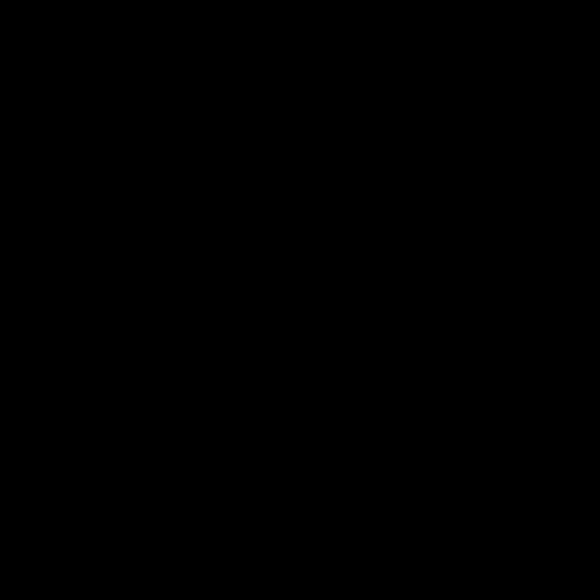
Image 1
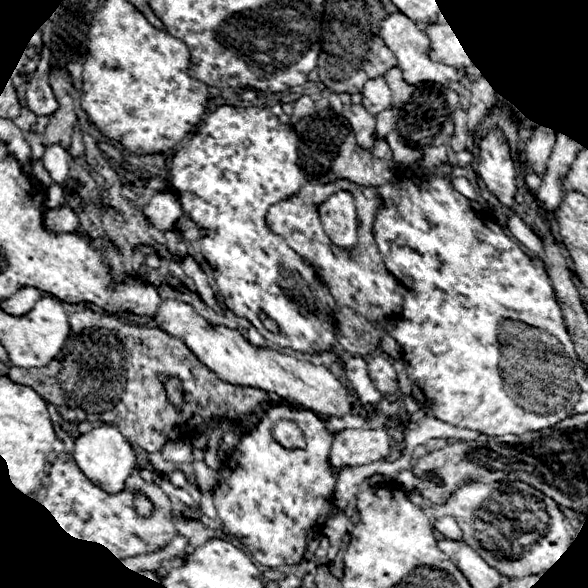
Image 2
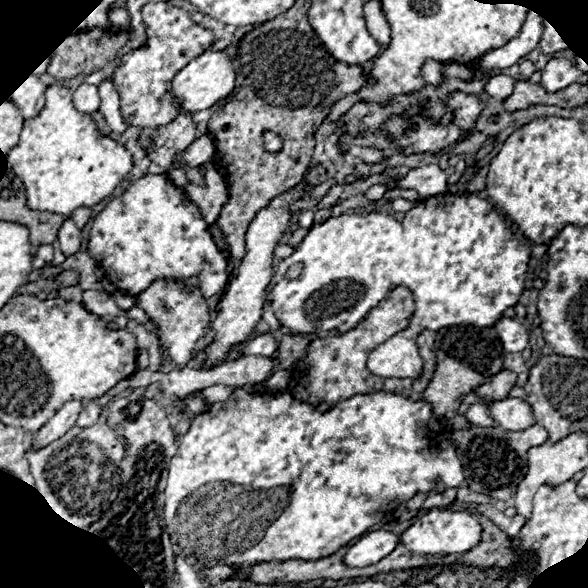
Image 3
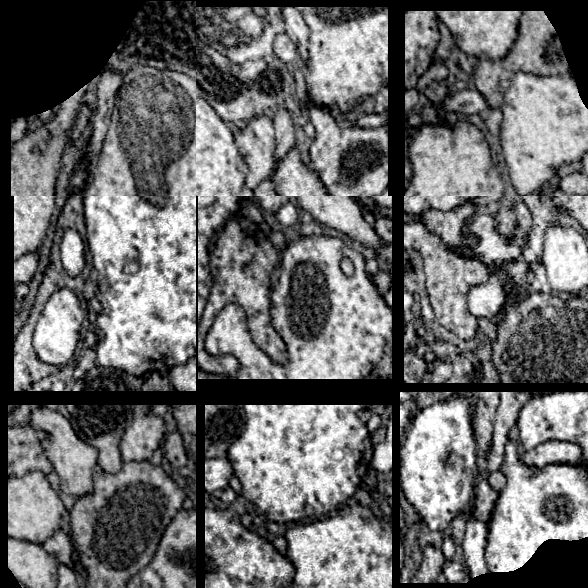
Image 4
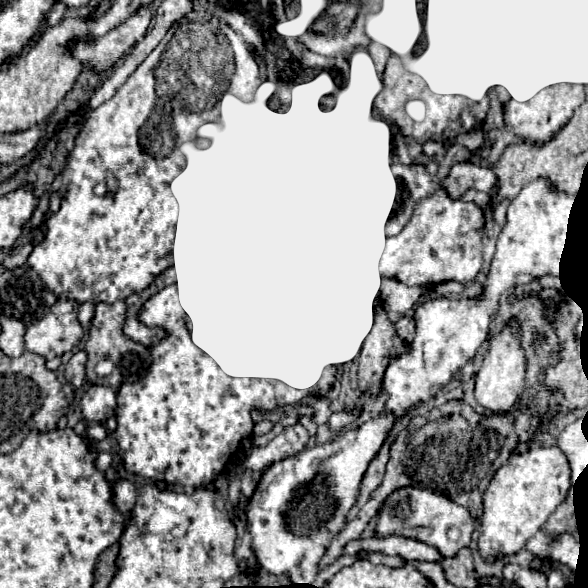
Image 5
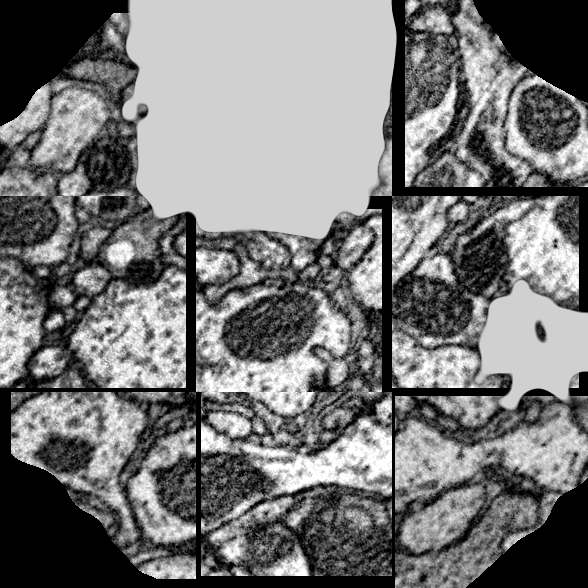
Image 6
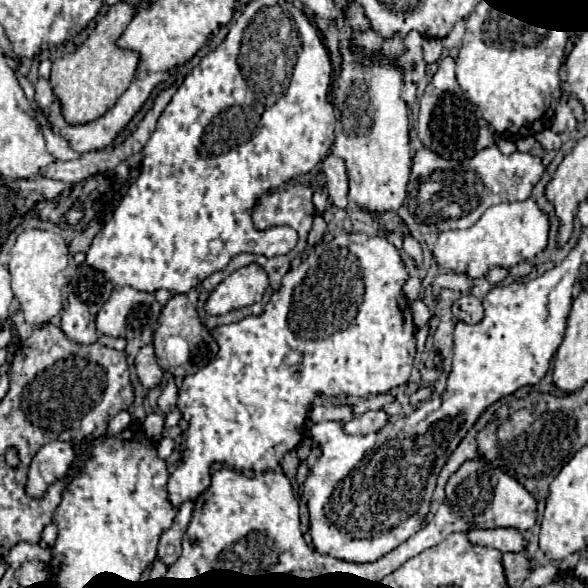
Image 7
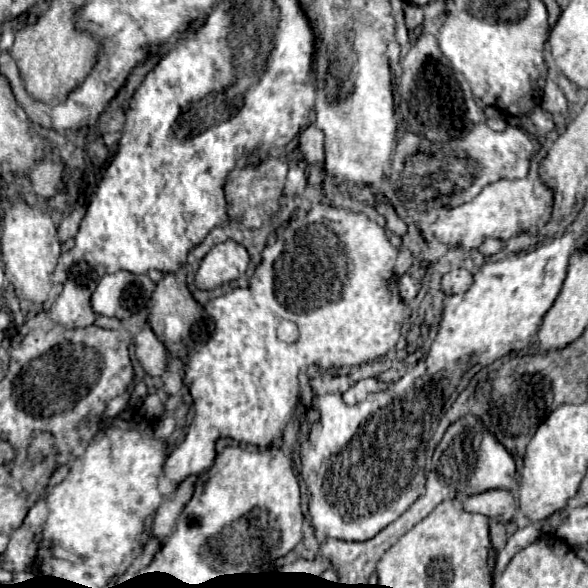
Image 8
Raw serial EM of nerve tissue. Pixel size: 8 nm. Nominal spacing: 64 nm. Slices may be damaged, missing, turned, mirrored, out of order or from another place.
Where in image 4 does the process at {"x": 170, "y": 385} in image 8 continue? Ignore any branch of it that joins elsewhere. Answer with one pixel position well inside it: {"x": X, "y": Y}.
{"x": 212, "y": 475}

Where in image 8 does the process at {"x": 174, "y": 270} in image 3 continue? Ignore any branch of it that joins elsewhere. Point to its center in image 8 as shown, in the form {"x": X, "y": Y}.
{"x": 507, "y": 208}

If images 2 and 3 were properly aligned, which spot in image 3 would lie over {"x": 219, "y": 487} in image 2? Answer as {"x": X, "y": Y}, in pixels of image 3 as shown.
{"x": 170, "y": 184}

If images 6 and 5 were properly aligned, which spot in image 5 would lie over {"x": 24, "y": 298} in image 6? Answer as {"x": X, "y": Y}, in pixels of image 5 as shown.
{"x": 60, "y": 465}

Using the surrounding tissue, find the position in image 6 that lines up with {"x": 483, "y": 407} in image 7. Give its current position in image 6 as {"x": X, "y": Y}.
{"x": 333, "y": 488}

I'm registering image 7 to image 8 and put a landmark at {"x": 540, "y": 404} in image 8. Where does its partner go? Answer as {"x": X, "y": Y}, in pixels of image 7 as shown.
{"x": 565, "y": 445}

